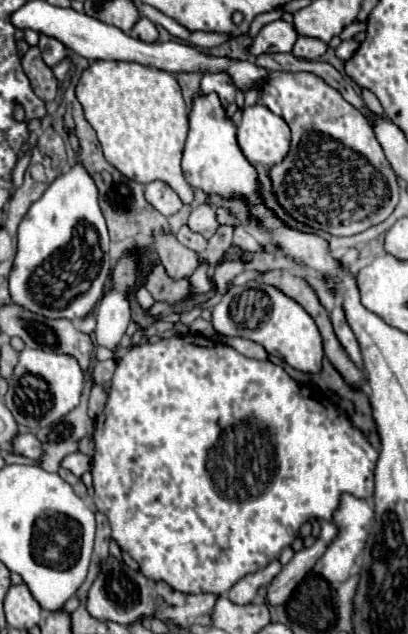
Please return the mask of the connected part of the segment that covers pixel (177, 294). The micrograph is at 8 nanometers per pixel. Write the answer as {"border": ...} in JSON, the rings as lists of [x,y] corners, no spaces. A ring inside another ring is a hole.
{"border":[[[156,265],[148,279],[146,279],[146,289],[152,293],[152,297],[156,301],[168,301],[168,303],[176,303],[180,299],[184,299],[184,295],[188,293],[190,285],[188,285],[188,279],[180,279],[180,281],[174,281],[166,275],[164,267],[162,265]]]}

